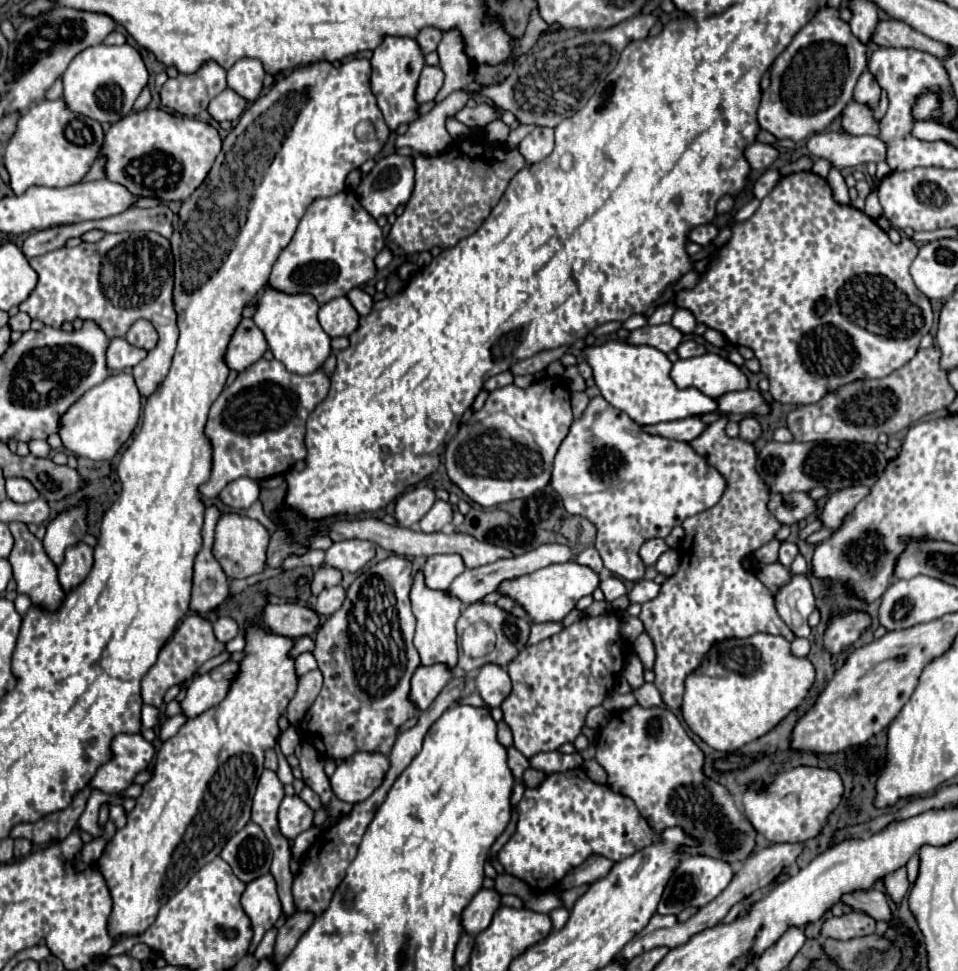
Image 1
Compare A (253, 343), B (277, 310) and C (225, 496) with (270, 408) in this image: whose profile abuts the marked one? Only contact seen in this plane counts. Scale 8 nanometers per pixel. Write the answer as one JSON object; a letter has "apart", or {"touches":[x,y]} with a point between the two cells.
{"A":{"touches":[251,365]},"B":{"touches":[295,372]},"C":{"touches":[234,480]}}

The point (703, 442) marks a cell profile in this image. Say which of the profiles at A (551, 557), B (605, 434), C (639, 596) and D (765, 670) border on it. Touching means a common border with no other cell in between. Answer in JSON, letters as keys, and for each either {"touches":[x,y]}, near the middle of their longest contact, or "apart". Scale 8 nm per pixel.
{"A":"apart","B":{"touches":[719,472]},"C":{"touches":[655,597]},"D":{"touches":[722,640]}}

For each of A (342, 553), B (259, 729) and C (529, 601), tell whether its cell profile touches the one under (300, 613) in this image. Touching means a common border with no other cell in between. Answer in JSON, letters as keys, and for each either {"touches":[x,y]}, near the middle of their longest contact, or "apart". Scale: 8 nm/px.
{"A":"apart","B":{"touches":[277,633]},"C":"apart"}

